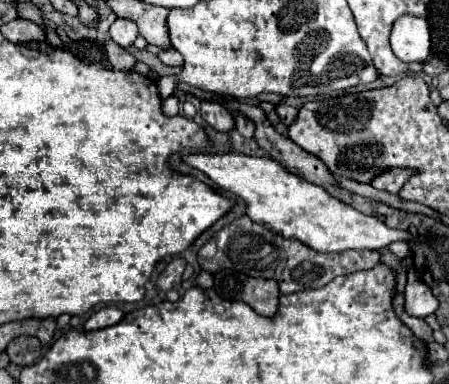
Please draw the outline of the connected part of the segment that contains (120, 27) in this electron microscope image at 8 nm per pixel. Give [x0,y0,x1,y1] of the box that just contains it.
[109,18,139,48]

